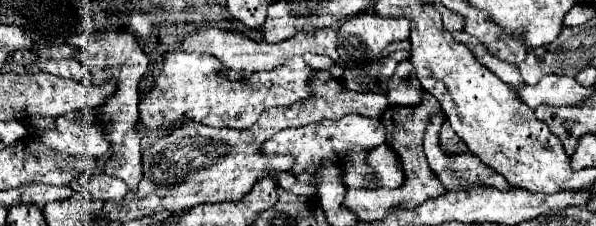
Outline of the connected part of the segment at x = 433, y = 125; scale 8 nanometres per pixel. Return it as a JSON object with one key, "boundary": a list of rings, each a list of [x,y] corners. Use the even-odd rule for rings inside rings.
{"boundary":[[[438,112],[438,116],[430,116],[430,124],[426,126],[424,132],[424,154],[432,172],[438,176],[446,189],[478,186],[478,184],[500,188],[502,191],[510,188],[510,184],[502,176],[490,172],[490,168],[482,164],[478,156],[474,156],[470,150],[460,152],[456,156],[446,156],[442,144],[438,144],[442,120],[446,120],[444,112]]]}

